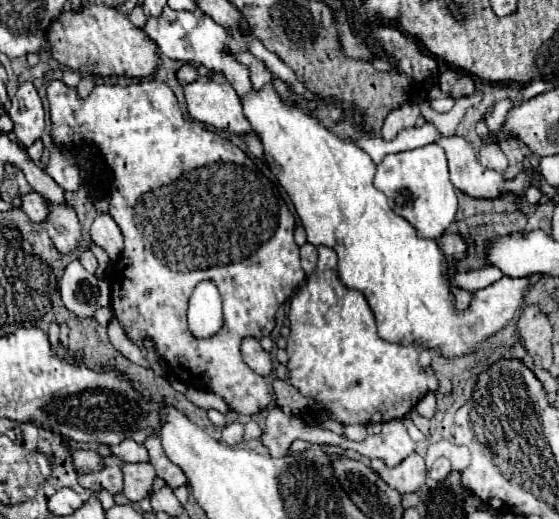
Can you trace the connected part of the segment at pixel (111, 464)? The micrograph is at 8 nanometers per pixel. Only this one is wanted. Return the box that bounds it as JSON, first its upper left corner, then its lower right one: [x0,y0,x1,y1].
[79,456,123,494]

